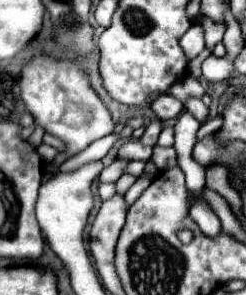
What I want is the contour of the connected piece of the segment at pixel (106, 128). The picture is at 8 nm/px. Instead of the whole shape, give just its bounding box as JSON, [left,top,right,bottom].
[19,51,113,155]

